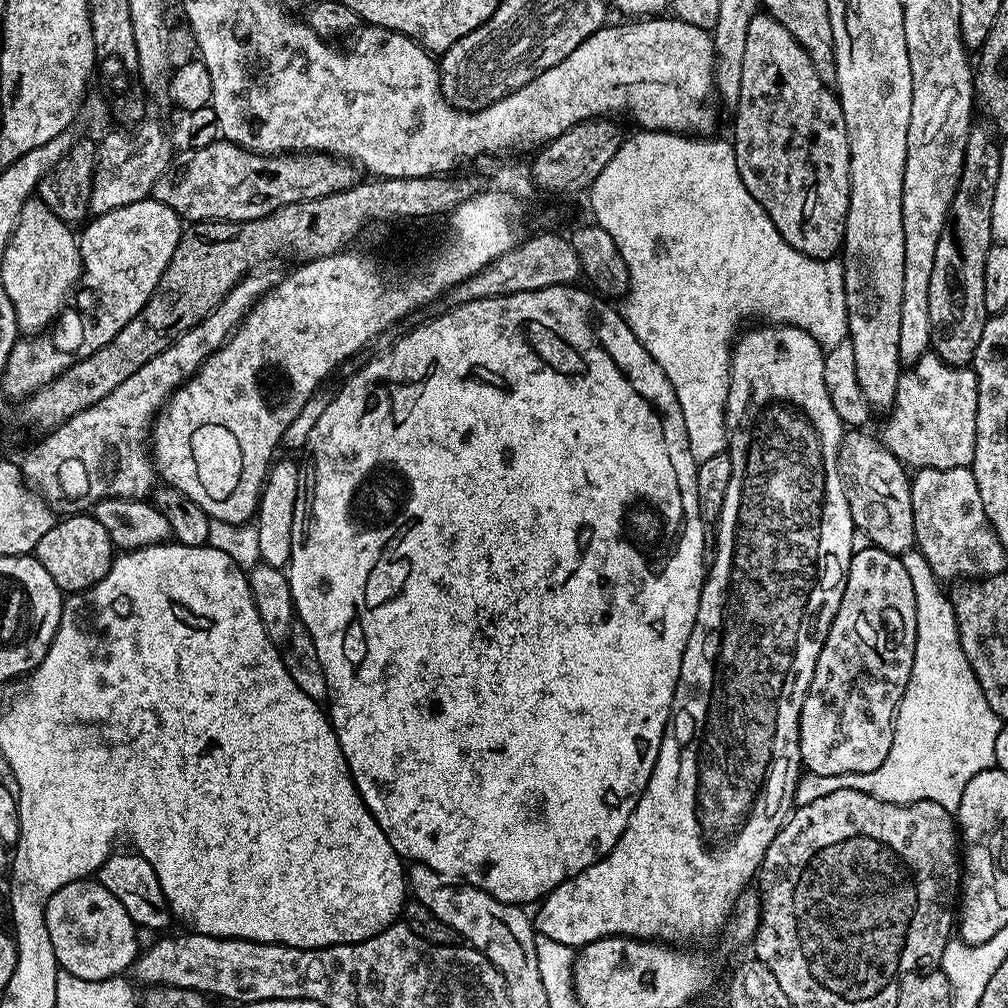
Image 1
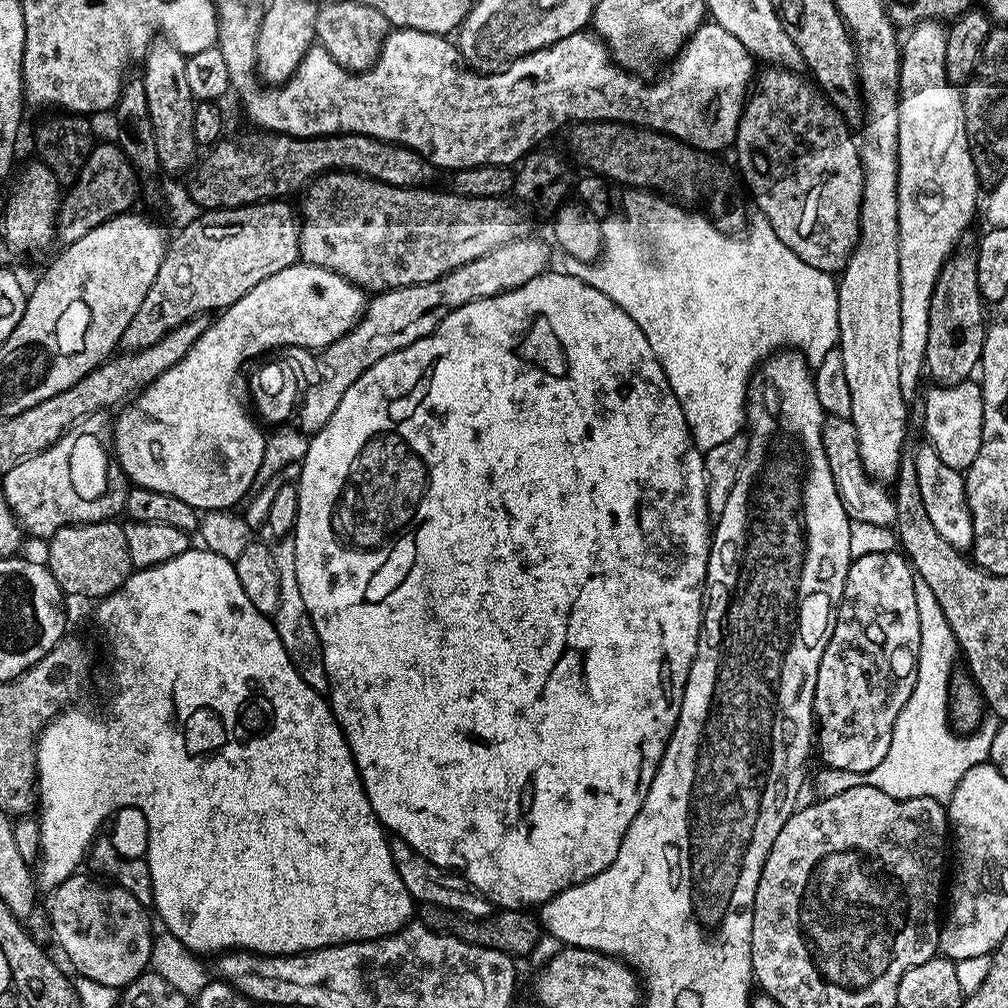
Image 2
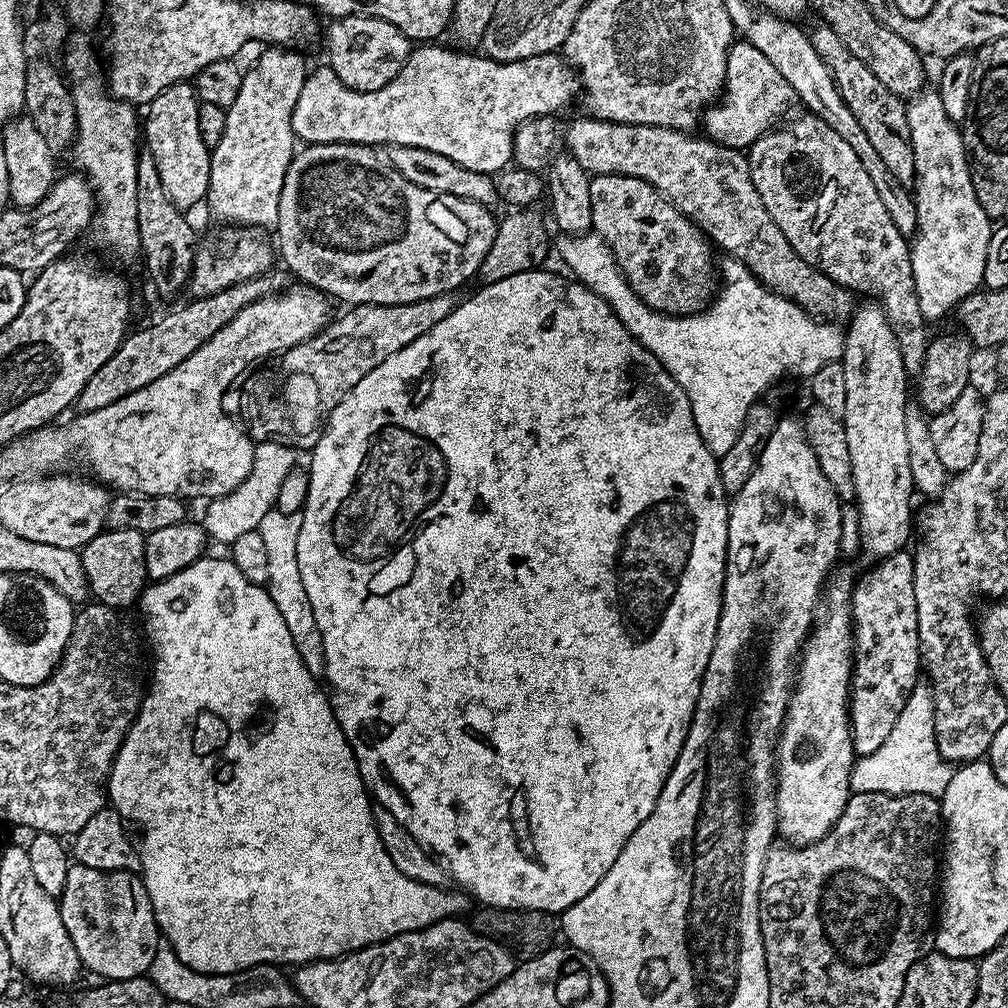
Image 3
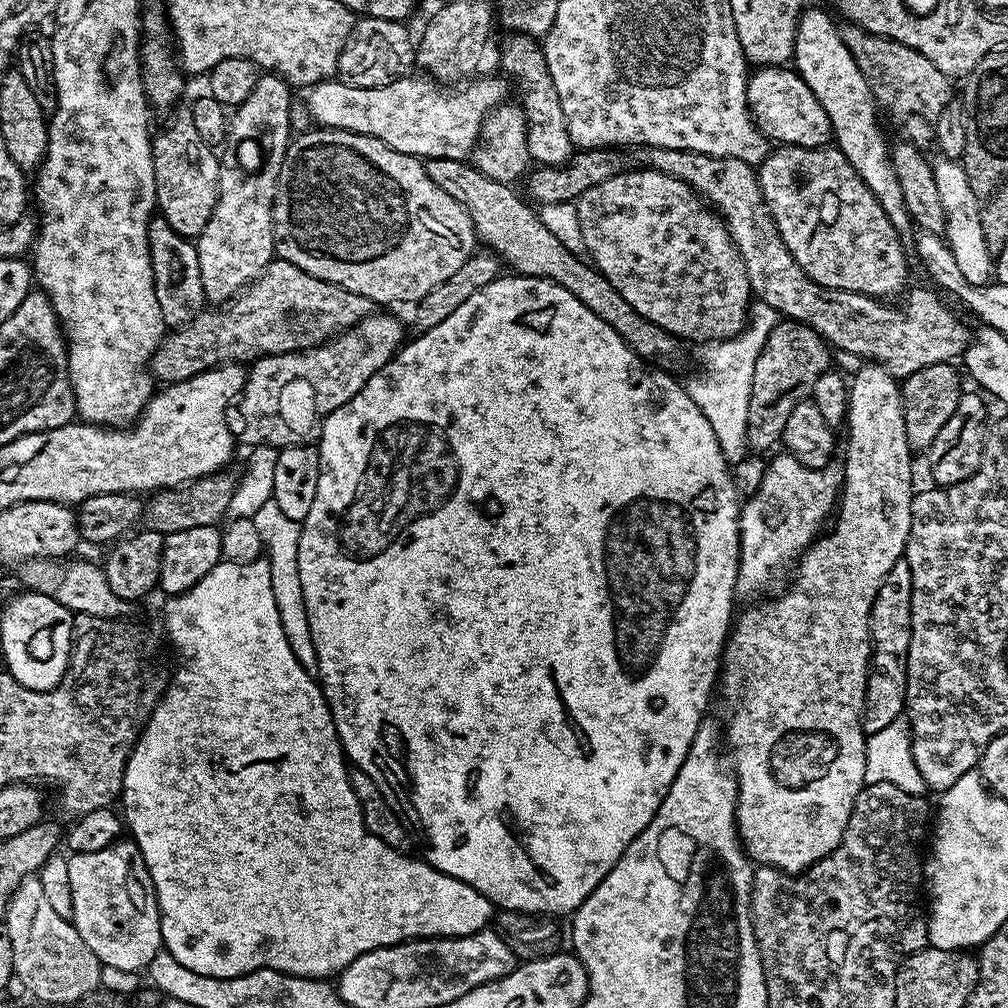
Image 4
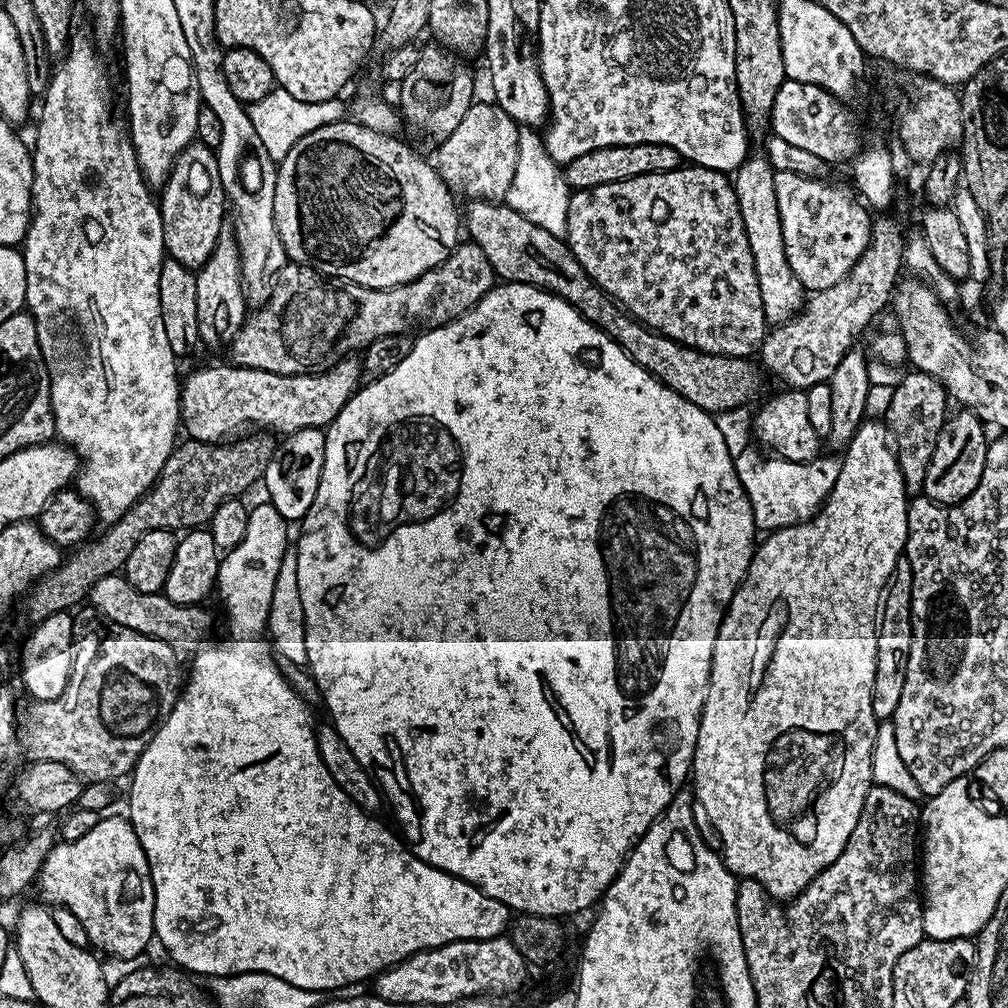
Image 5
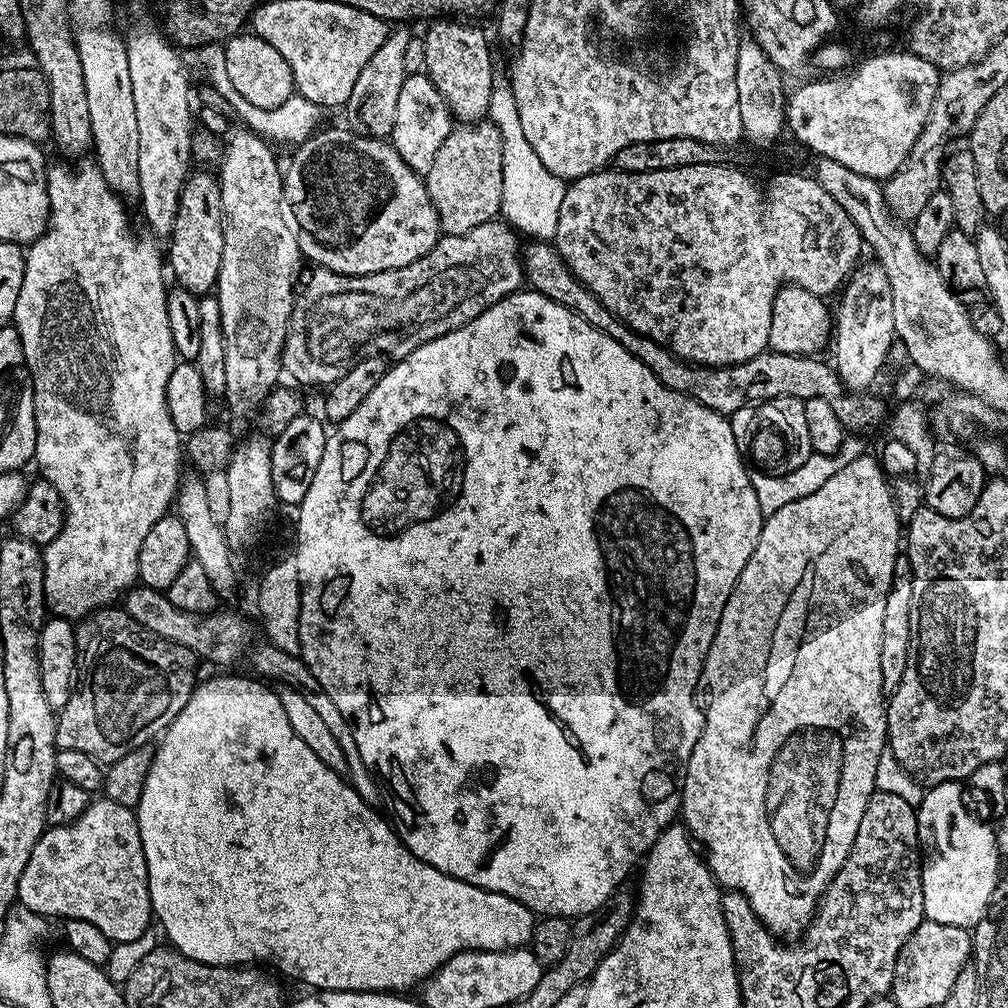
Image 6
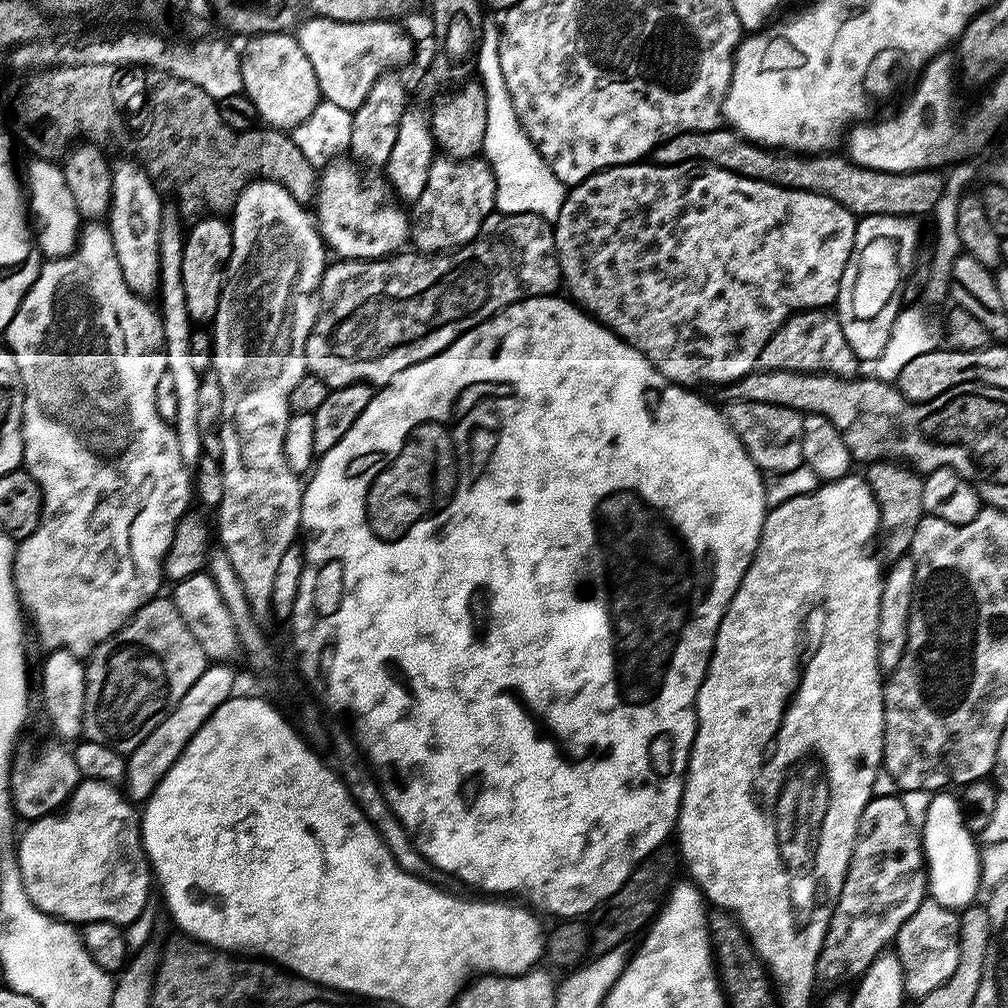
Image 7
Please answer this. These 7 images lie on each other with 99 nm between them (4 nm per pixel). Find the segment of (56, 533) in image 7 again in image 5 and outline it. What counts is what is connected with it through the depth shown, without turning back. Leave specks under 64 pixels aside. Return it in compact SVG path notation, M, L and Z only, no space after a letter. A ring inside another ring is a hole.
M76 34L76 35L73 35L73 36L72 36L72 37L71 37L71 39L69 39L69 41L68 41L68 50L67 50L67 52L65 52L65 53L64 53L64 55L63 55L63 57L62 57L62 59L61 59L61 60L60 60L60 61L59 61L59 63L57 63L57 64L60 64L60 65L58 65L58 66L57 66L57 68L56 68L56 65L55 65L55 68L54 68L54 71L53 71L53 72L52 72L52 73L51 73L51 76L50 76L50 79L49 79L49 81L48 81L48 88L47 88L47 90L46 90L46 91L44 91L44 94L43 94L43 97L42 97L42 103L44 103L44 105L42 105L42 106L41 106L41 108L40 108L40 121L38 121L38 122L37 122L37 124L36 124L36 145L35 145L35 144L34 144L34 143L33 143L33 144L32 144L32 145L31 145L31 148L30 148L30 151L31 151L31 154L32 154L32 218L31 218L31 221L30 221L30 223L29 223L29 225L28 225L28 233L26 233L26 234L25 234L25 236L24 236L24 238L23 238L23 241L22 241L22 251L23 251L23 253L24 253L24 265L25 265L25 266L26 266L26 298L25 298L25 299L24 299L24 302L25 302L25 305L26 305L26 311L27 311L27 312L28 312L28 313L29 313L29 314L31 314L31 315L32 315L32 317L33 317L33 318L34 318L34 322L35 322L35 323L36 323L36 329L37 329L37 330L38 330L38 346L39 346L39 347L40 347L40 349L41 349L41 350L42 350L42 356L43 356L43 358L44 358L44 365L45 365L45 366L46 366L46 367L48 367L48 373L49 373L49 374L50 374L50 402L51 402L51 403L52 403L52 413L53 413L53 414L54 414L54 418L55 418L55 419L56 419L56 436L57 436L57 437L58 437L58 440L59 440L59 443L61 443L61 444L63 444L63 445L65 445L65 446L67 446L67 447L69 447L69 448L71 448L71 449L73 449L73 450L74 450L74 451L75 451L75 453L76 453L76 455L77 455L77 457L79 457L79 459L80 459L80 460L81 460L81 461L82 461L82 463L81 463L81 464L80 464L80 465L79 465L79 468L78 468L78 475L77 475L77 477L76 477L76 479L75 479L75 481L74 481L74 488L75 488L75 491L77 491L77 492L79 492L79 493L80 493L80 495L81 495L81 496L83 496L83 497L84 497L84 499L85 499L85 500L87 500L87 501L89 501L89 502L91 502L91 503L92 503L92 504L93 504L93 505L94 505L94 512L95 512L95 515L96 515L96 516L97 516L97 517L99 517L99 519L100 519L100 516L101 516L101 518L102 518L102 519L104 519L104 521L103 521L103 523L104 523L104 524L105 524L105 525L110 525L110 524L113 524L113 523L114 523L114 521L115 521L115 520L117 520L117 519L118 519L118 518L122 518L122 514L126 514L126 510L130 510L130 509L131 509L131 508L132 508L132 507L133 507L133 506L134 506L134 502L138 502L138 501L139 501L139 500L140 500L140 499L142 499L142 498L143 498L143 497L144 497L144 495L145 495L145 494L147 494L147 492L148 492L148 491L150 491L150 489L151 489L151 488L152 488L152 484L153 484L153 483L154 483L154 481L155 481L155 480L156 480L156 479L158 479L158 477L159 477L159 476L160 476L160 471L161 471L161 470L162 470L162 466L163 466L163 465L164 465L164 463L165 463L165 462L166 462L166 461L167 461L167 460L168 460L168 459L169 459L169 458L170 458L170 454L171 454L171 453L172 453L172 450L173 450L173 448L175 448L175 447L177 447L177 444L178 444L178 439L177 439L177 440L176 440L176 428L177 428L177 432L178 432L178 425L179 425L179 424L180 424L180 423L181 423L181 419L180 419L180 390L181 390L181 387L182 387L182 380L181 380L181 377L180 377L180 376L179 376L179 375L178 375L178 376L177 376L177 377L176 377L176 364L178 364L178 358L177 358L177 356L175 356L175 355L174 355L174 354L173 354L173 352L172 352L172 350L171 350L171 348L170 348L170 343L169 343L169 339L168 339L168 338L166 338L166 329L165 329L165 327L164 327L164 326L163 326L163 322L162 322L162 308L161 308L161 306L159 306L159 272L160 272L160 271L161 271L161 270L162 270L162 266L163 266L163 262L164 262L164 260L165 260L165 259L166 259L166 253L165 253L165 250L164 250L164 231L163 231L163 230L162 230L162 214L161 214L161 213L160 213L160 205L159 205L159 203L158 203L158 200L157 200L157 197L156 197L156 196L155 196L155 195L154 195L154 192L153 192L153 189L151 189L151 188L149 188L149 186L148 186L148 183L146 183L146 181L145 181L145 180L144 180L144 176L143 176L143 175L142 175L142 174L141 174L141 172L140 172L140 167L139 167L139 166L138 166L138 158L137 158L137 157L136 157L136 151L135 151L135 150L133 150L133 149L132 149L132 141L131 141L131 139L130 139L130 137L129 137L129 135L128 135L128 133L127 133L127 131L125 131L125 129L124 129L124 128L123 128L123 127L122 127L122 124L121 124L121 121L120 121L120 124L119 124L119 122L118 122L118 121L116 121L116 120L115 120L115 118L114 118L114 117L112 117L112 108L111 108L111 106L110 106L110 105L108 105L108 72L107 72L107 70L106 70L106 69L104 69L104 64L103 64L103 62L102 62L102 61L100 61L100 56L99 56L99 54L98 54L98 53L96 53L96 48L95 48L95 46L94 46L94 45L92 45L92 44L91 44L91 42L90 42L90 41L88 41L88 40L87 40L87 38L86 38L86 37L84 37L84 36L79 36L79 34Z

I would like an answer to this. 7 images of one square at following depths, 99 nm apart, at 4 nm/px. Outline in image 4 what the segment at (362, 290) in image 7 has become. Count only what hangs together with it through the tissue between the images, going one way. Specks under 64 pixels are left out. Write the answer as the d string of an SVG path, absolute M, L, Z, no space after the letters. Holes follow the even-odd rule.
M273 258L262 274L227 306L200 311L188 324L169 331L154 350L150 372L157 381L164 380L160 382L165 385L177 384L222 364L252 362L257 357L317 348L373 312L370 298L362 298L362 294L314 278L298 270L298 266Z

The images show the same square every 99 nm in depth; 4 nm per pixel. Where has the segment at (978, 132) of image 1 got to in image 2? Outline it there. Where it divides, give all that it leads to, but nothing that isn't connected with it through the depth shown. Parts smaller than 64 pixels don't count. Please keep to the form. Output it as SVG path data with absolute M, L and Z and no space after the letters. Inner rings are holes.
M957 251L940 271L928 315L924 363L927 371L932 371L937 385L963 384L971 377L968 375L972 371L975 373L979 369L986 331L984 307L986 304L980 295L975 255L971 251Z

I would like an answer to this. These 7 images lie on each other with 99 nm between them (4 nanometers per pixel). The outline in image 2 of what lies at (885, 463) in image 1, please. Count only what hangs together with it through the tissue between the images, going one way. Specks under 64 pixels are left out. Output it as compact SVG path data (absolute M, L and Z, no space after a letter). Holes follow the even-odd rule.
M828 416L822 426L822 446L826 446L826 462L830 462L830 474L834 474L837 497L844 503L848 519L860 524L873 524L876 528L895 525L896 510L893 493L883 483L874 480L862 466L858 450L858 434L849 418Z

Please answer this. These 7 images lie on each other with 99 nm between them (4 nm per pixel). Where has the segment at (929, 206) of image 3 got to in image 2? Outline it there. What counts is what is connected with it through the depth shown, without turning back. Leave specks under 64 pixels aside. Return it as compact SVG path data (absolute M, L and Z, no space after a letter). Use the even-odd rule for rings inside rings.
M923 20L915 25L907 33L908 41L905 39L902 44L902 55L900 58L900 105L898 106L898 230L900 231L900 241L898 242L898 270L900 271L900 285L902 286L902 346L898 346L898 362L900 363L900 389L905 401L912 402L916 396L916 387L920 384L920 371L925 371L926 365L926 335L916 336L916 324L920 330L927 329L928 315L932 306L932 295L936 289L936 283L940 277L940 271L944 268L944 263L957 251L960 239L964 236L964 231L972 224L972 219L976 216L976 203L980 200L980 188L982 181L976 174L976 167L972 161L972 145L968 142L966 134L966 110L964 109L964 97L961 89L951 84L946 76L946 42L948 28L939 20Z

